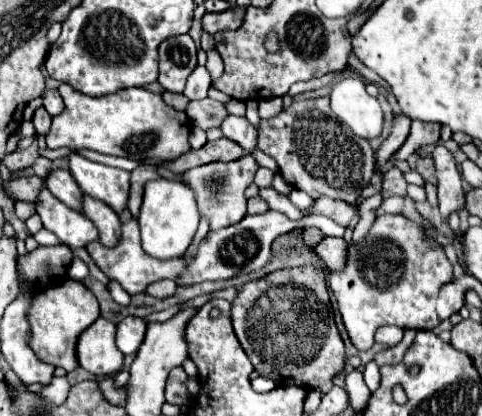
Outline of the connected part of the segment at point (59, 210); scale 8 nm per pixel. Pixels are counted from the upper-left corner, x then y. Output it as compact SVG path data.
M47 188L37 196L37 214L43 220L43 228L53 232L61 242L71 248L83 248L89 242L97 240L97 228L81 212L67 208L59 202Z

